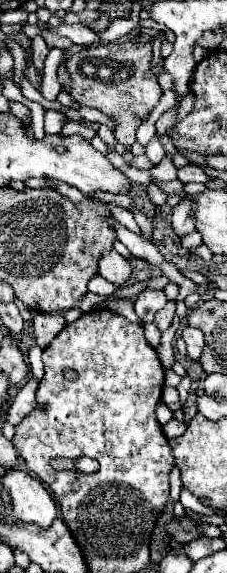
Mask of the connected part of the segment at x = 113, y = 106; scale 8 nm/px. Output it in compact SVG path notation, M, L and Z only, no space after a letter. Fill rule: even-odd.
M118 41L108 45L94 45L90 49L74 53L66 61L66 71L70 73L70 87L66 91L80 105L100 109L108 119L114 121L116 139L122 145L132 145L142 119L150 115L150 111L158 105L162 97L162 87L148 67L150 61L150 43Z

